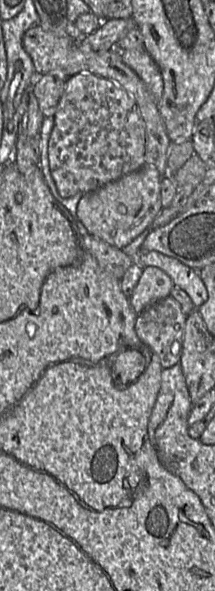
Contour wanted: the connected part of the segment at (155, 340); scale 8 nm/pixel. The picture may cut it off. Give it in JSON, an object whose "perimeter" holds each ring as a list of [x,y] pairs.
{"perimeter":[[[171,295],[152,303],[137,315],[135,332],[158,356],[163,369],[179,363],[186,318]]]}

